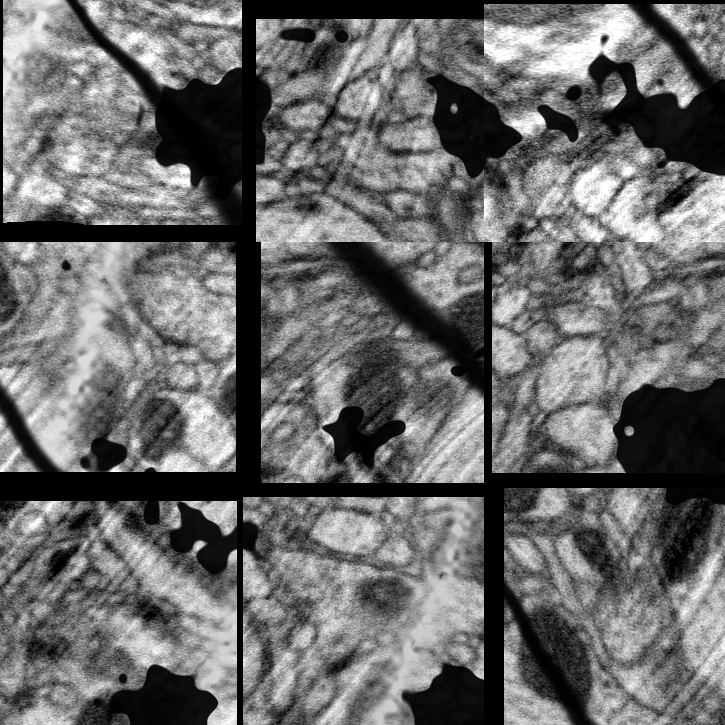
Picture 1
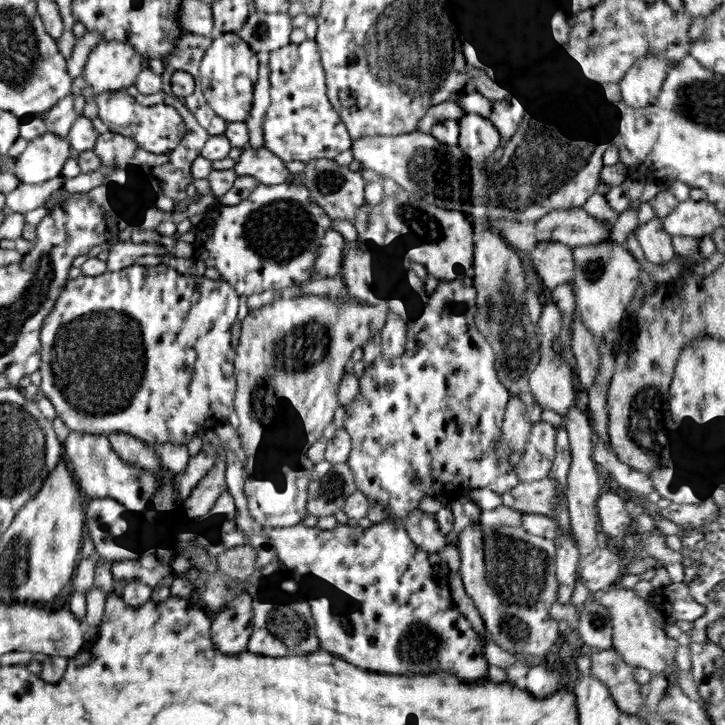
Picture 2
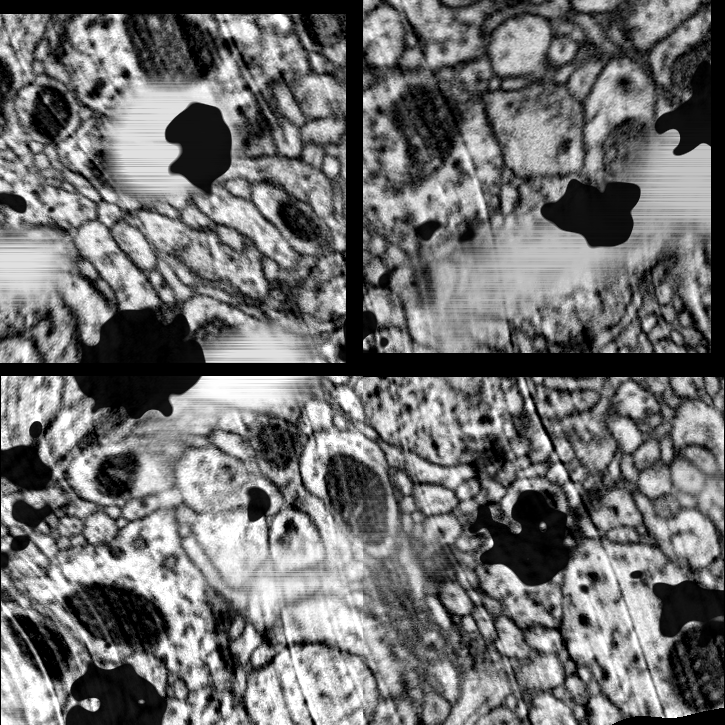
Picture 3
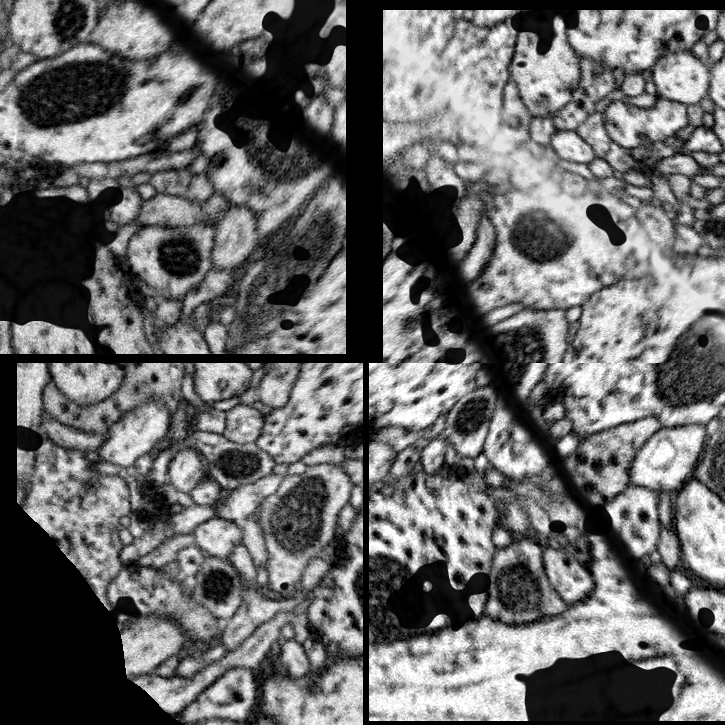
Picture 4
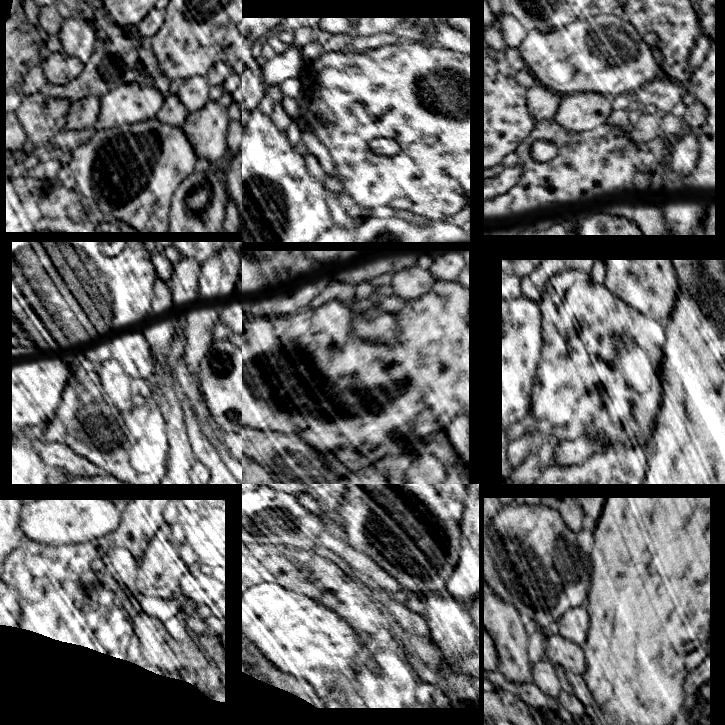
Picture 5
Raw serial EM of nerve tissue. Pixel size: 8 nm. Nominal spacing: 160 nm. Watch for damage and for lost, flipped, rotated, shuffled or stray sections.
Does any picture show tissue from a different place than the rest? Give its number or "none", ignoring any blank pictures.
1

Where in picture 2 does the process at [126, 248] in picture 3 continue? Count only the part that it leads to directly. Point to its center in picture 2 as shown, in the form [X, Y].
[535, 463]

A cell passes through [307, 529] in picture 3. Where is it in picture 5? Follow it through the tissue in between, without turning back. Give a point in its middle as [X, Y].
[130, 348]

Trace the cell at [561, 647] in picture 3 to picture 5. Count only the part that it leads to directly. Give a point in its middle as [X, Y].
[138, 170]

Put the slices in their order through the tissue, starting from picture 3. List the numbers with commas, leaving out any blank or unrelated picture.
3, 4, 2, 5

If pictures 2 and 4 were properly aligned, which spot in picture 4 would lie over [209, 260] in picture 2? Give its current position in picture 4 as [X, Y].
[624, 264]

